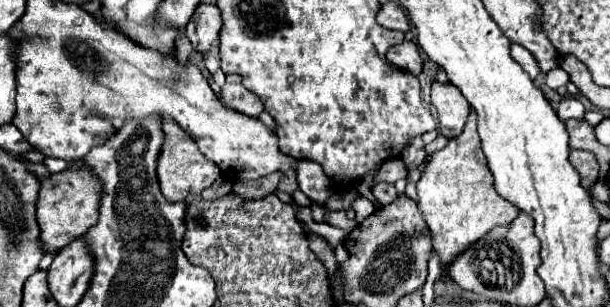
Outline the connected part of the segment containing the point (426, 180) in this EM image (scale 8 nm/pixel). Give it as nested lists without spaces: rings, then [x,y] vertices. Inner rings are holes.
[[[469,113],[461,135],[449,139],[449,143],[431,155],[425,173],[417,183],[417,205],[431,231],[433,249],[441,257],[445,267],[451,259],[481,239],[495,225],[511,223],[519,211],[507,199],[501,199],[493,187],[493,173],[487,167],[487,159],[481,151],[477,135],[477,115]]]

